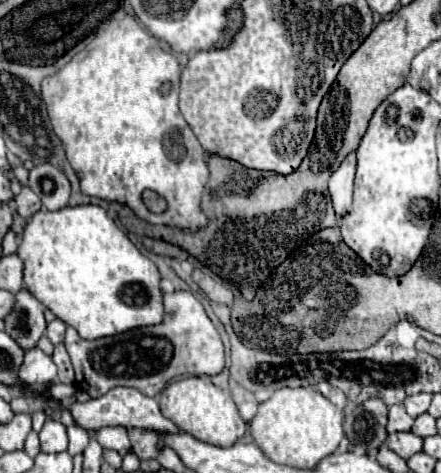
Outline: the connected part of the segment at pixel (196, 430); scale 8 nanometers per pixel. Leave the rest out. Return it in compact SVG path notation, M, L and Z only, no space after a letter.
M189 377L171 383L167 389L163 389L159 405L161 405L161 413L167 419L171 419L181 431L217 447L231 447L243 437L247 429L247 423L241 419L231 395L215 387L209 379Z

